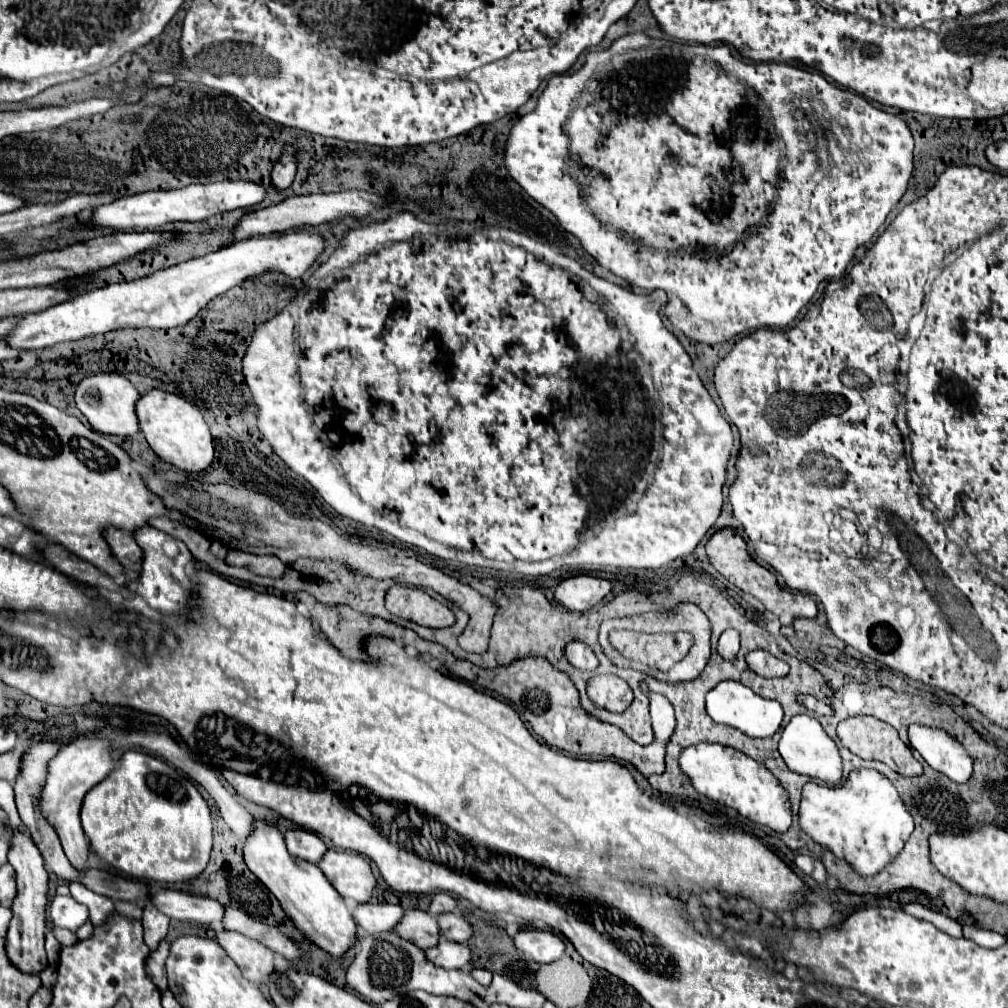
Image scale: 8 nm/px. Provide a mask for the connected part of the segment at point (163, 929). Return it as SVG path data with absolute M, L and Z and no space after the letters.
M144 906L144 916L142 916L142 926L144 926L144 942L150 950L156 950L160 940L166 938L170 918L166 914L160 914L156 906Z

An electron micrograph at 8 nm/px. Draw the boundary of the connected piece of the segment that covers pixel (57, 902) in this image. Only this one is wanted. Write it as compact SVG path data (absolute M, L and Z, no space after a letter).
M54 896L50 902L50 920L58 928L76 932L88 920L88 908L78 904L72 896Z

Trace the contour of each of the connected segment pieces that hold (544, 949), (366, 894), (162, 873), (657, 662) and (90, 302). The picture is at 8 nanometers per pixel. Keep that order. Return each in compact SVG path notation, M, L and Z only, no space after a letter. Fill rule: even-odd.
M520 930L514 934L514 944L540 964L550 964L564 954L564 940L552 931Z
M328 850L318 862L318 868L342 894L342 898L350 898L362 904L370 900L372 890L376 888L376 878L370 870L370 864L360 854Z
M138 750L126 752L118 768L114 768L104 782L96 784L84 796L82 828L100 858L104 858L112 868L138 880L186 882L198 876L210 860L212 820L206 800L188 776L178 772L174 766ZM142 872L154 872L154 878Z
M614 630L610 634L610 642L618 648L626 658L644 662L648 666L668 670L672 668L672 642L676 636L664 634L642 634L632 630Z
M288 232L278 236L256 236L230 244L214 254L188 260L184 264L154 272L142 280L110 284L82 292L70 302L56 304L44 312L26 314L6 338L14 348L36 350L66 340L78 340L92 334L106 334L122 328L176 328L190 322L212 298L228 292L246 278L278 272L288 278L302 278L316 258L324 252L326 238L318 232Z

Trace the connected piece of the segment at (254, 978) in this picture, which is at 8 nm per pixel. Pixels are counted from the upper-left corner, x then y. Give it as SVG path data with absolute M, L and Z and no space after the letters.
M220 930L216 942L236 962L246 980L260 984L274 972L274 954L268 946L232 930Z

